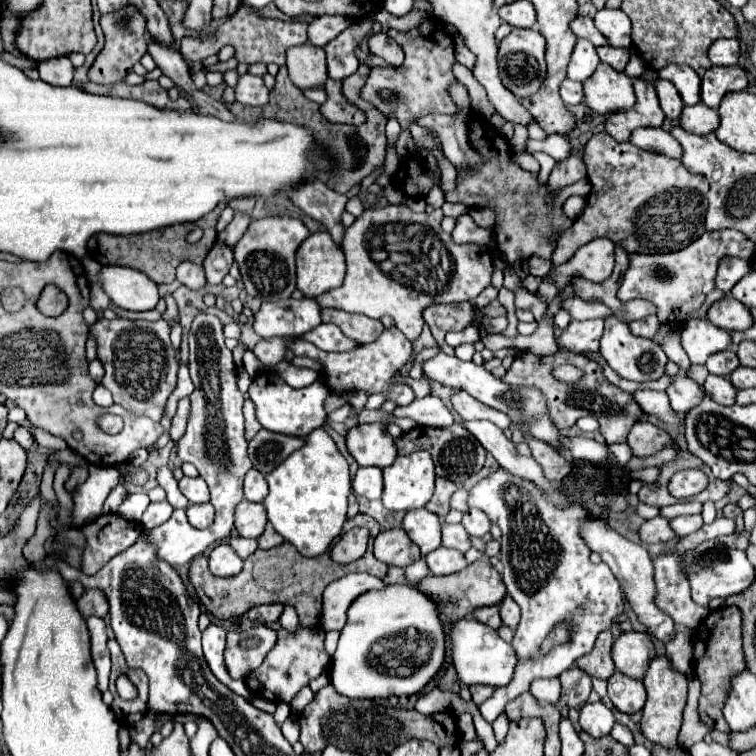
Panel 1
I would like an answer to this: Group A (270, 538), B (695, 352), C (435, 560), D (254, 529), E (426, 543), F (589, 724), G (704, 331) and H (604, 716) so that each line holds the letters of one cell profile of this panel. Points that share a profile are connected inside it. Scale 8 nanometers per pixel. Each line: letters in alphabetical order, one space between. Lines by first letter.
A
B G
C
D
E
F H

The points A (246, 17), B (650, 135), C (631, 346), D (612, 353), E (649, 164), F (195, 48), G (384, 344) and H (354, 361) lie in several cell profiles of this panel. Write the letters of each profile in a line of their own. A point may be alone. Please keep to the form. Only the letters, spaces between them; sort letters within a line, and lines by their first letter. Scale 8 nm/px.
A F
B
C D
E
G H

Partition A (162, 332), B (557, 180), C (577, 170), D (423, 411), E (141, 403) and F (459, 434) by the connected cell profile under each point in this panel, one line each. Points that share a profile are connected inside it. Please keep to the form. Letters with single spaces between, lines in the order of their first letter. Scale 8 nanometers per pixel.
A E
B C
D
F

